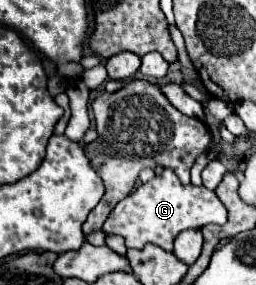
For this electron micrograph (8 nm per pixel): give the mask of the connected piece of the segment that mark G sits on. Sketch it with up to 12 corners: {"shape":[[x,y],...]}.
{"shape":[[172,169],[122,199],[102,231],[172,251],[180,231],[224,225],[214,191]]}

